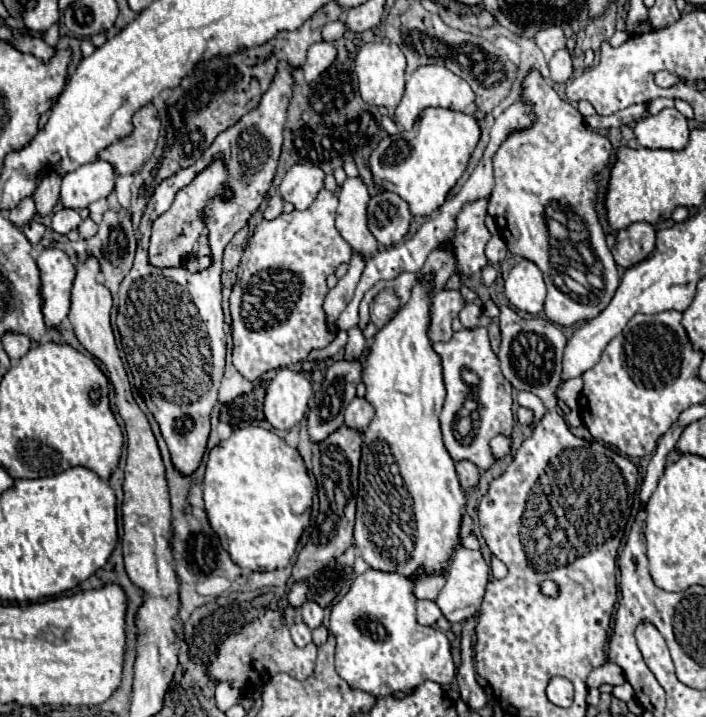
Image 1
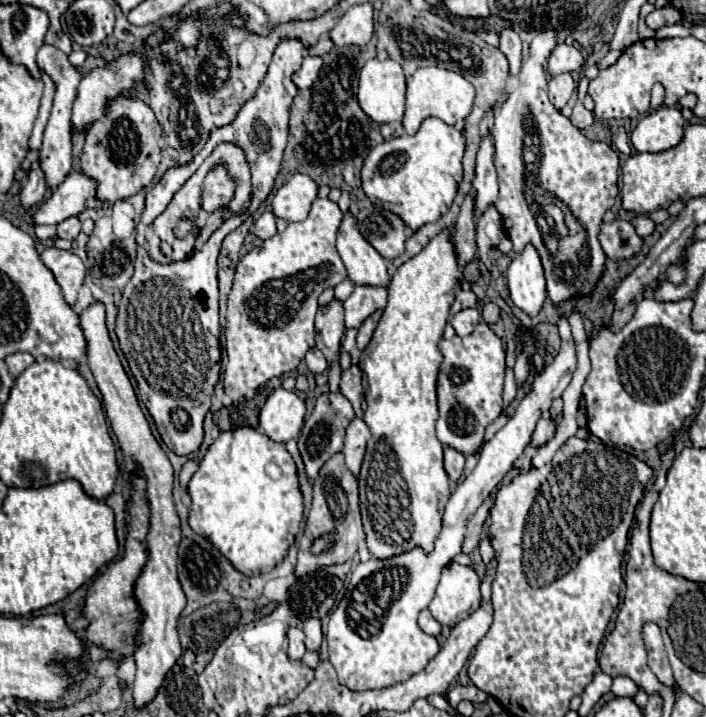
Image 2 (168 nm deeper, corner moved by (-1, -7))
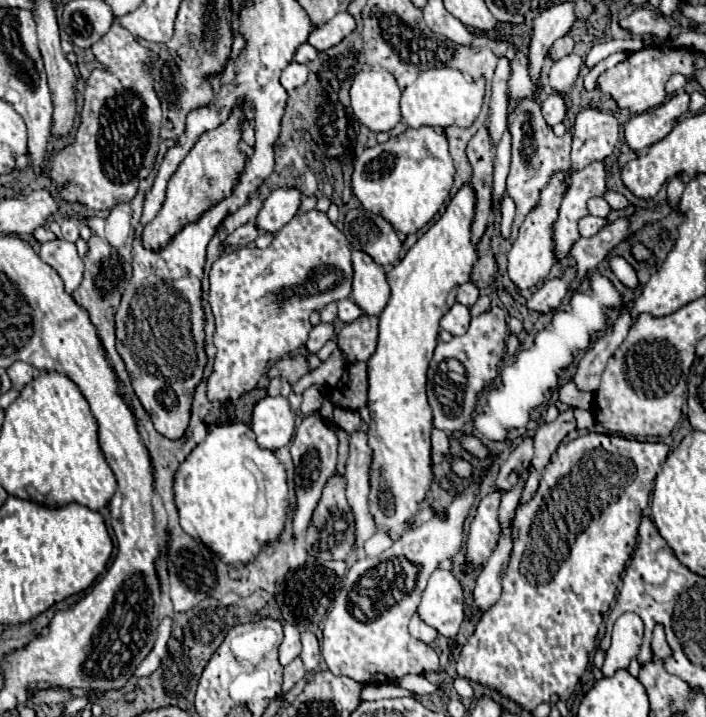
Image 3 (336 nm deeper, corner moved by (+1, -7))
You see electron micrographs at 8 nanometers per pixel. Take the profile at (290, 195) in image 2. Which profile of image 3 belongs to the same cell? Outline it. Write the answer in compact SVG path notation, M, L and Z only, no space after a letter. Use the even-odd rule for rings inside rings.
M297 188L273 190L257 214L257 228L261 232L281 230L297 214L299 204L301 204L301 192Z

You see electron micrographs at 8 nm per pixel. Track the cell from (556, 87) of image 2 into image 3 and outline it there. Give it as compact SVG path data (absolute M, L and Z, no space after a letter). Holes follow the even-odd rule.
M553 92L541 106L541 112L543 112L543 118L549 126L555 126L559 122L563 122L565 118L565 100L561 94Z

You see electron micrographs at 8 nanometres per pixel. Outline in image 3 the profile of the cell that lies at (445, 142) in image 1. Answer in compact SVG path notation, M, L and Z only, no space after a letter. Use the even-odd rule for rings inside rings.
M429 126L423 128L407 128L397 138L389 138L385 144L377 144L373 148L367 148L355 162L355 170L351 176L351 188L353 194L359 198L365 210L371 210L375 214L381 214L397 232L413 234L419 228L423 228L427 222L433 220L433 216L443 206L445 198L449 196L449 190L453 186L453 160L447 150L447 138L439 130L435 132Z

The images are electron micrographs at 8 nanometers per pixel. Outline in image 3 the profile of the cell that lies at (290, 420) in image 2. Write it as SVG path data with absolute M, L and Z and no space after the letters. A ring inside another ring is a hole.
M283 396L263 398L253 408L251 430L257 436L257 444L265 450L277 450L291 442L295 430L295 416L289 410L289 402Z

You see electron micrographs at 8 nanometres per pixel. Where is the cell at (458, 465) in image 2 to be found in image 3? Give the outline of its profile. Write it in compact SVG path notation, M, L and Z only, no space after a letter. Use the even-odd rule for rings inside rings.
M433 428L431 430L431 460L435 464L439 464L439 462L443 462L447 458L447 454L449 454L449 438L447 438L447 434L443 430Z

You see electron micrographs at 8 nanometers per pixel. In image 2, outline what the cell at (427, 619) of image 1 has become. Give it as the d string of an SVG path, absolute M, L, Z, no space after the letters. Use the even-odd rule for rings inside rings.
M423 610L419 614L419 626L421 626L421 630L425 634L431 634L431 636L439 636L439 632L441 632L439 622L435 622L435 618L431 618L431 612L429 610Z

